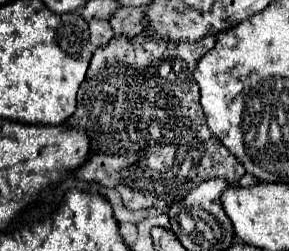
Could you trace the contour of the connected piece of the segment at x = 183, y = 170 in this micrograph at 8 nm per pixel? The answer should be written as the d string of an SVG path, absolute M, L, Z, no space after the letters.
M138 33L134 37L116 35L108 45L96 49L86 79L80 87L78 111L68 121L70 127L84 127L88 131L92 151L90 159L70 177L116 189L128 209L170 207L176 201L184 199L192 187L200 185L208 177L220 177L230 185L238 185L238 179L246 171L240 161L208 129L198 99L198 83L194 79L194 67L198 59L214 43L216 35L204 37L196 43L184 43L170 39L152 41L146 39L144 33Z

